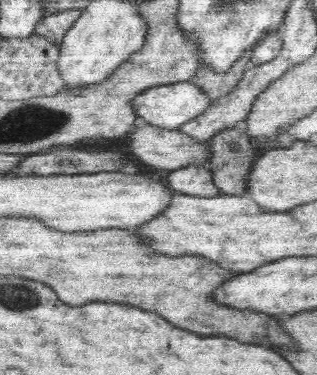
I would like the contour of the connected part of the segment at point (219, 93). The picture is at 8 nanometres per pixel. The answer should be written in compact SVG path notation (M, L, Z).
M251 46L225 74L208 69L207 66L200 66L190 81L193 81L197 87L202 88L202 91L209 95L210 105L214 105L221 97L229 95L237 87L237 83L243 79L245 69L250 66L249 61L253 50L254 46Z

